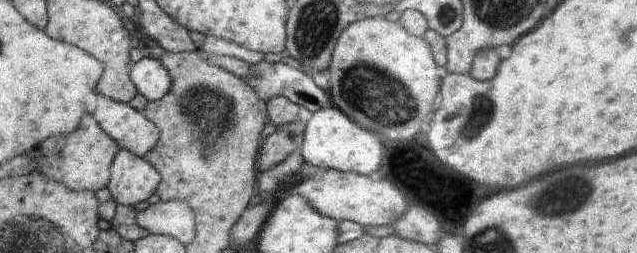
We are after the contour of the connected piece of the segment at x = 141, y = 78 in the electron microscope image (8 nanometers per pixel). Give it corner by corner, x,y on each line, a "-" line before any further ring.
156,56
143,57
134,64
131,82
138,87
138,93
148,101
156,101
166,96
171,89
171,75

